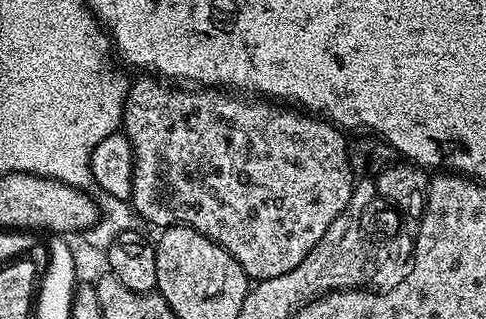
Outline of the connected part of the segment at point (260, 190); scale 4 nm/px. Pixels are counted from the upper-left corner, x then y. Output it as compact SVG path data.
M157 76L138 78L141 79L130 85L129 95L125 97L123 119L123 133L129 137L129 143L133 146L131 205L138 219L142 223L150 222L151 225L157 226L156 228L189 226L193 230L197 230L227 252L231 252L231 256L235 256L235 260L251 280L283 276L294 270L319 244L324 233L331 228L331 224L334 224L336 218L344 213L352 198L355 175L349 166L350 143L347 141L346 135L324 117L302 112L289 104L278 104L273 100L250 100L248 97L238 96L225 88L178 88Z

